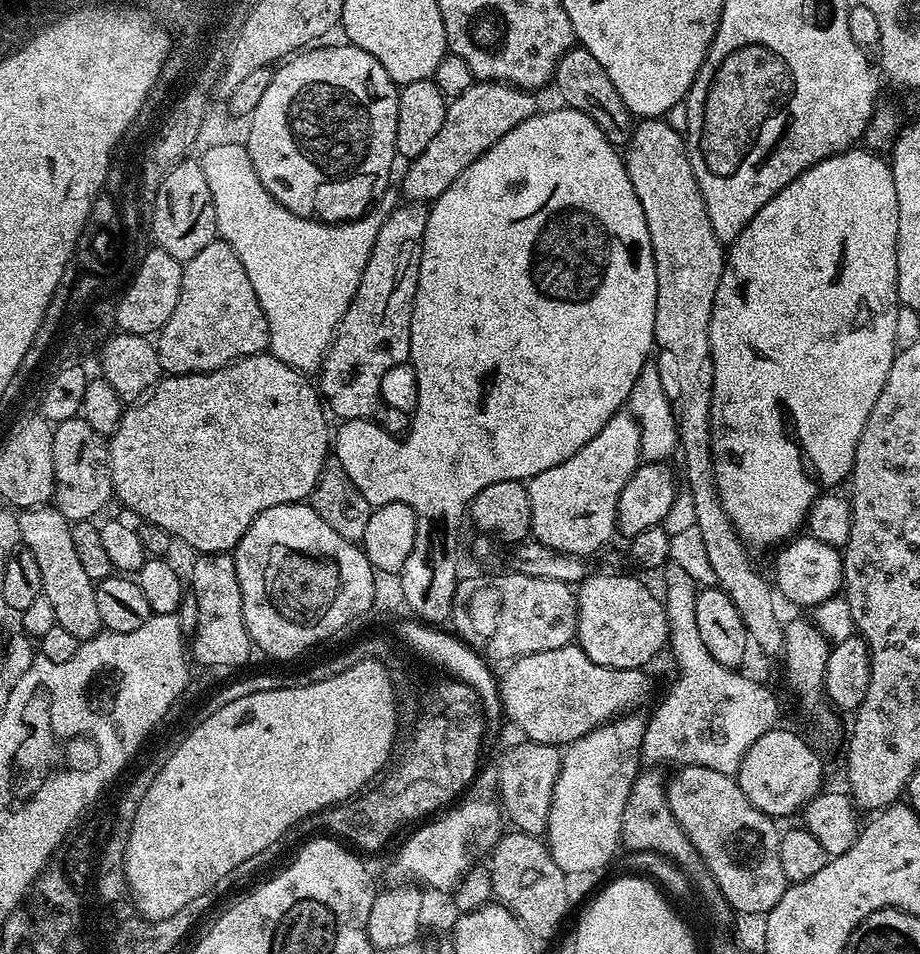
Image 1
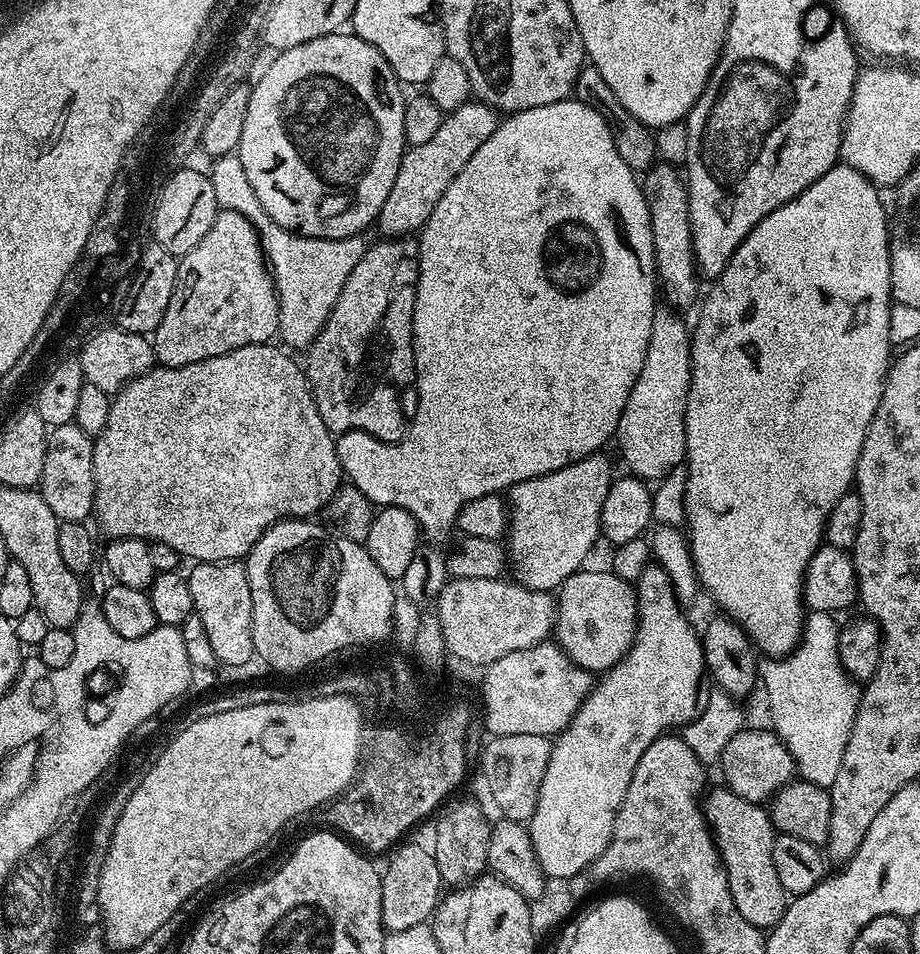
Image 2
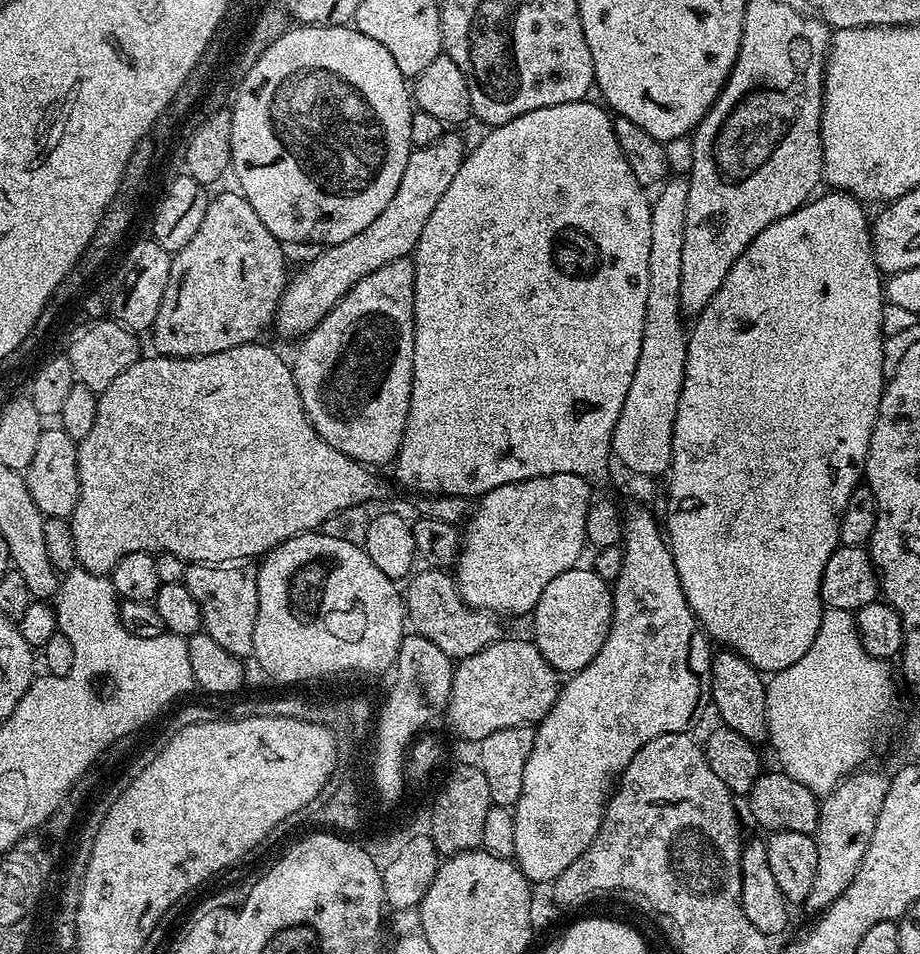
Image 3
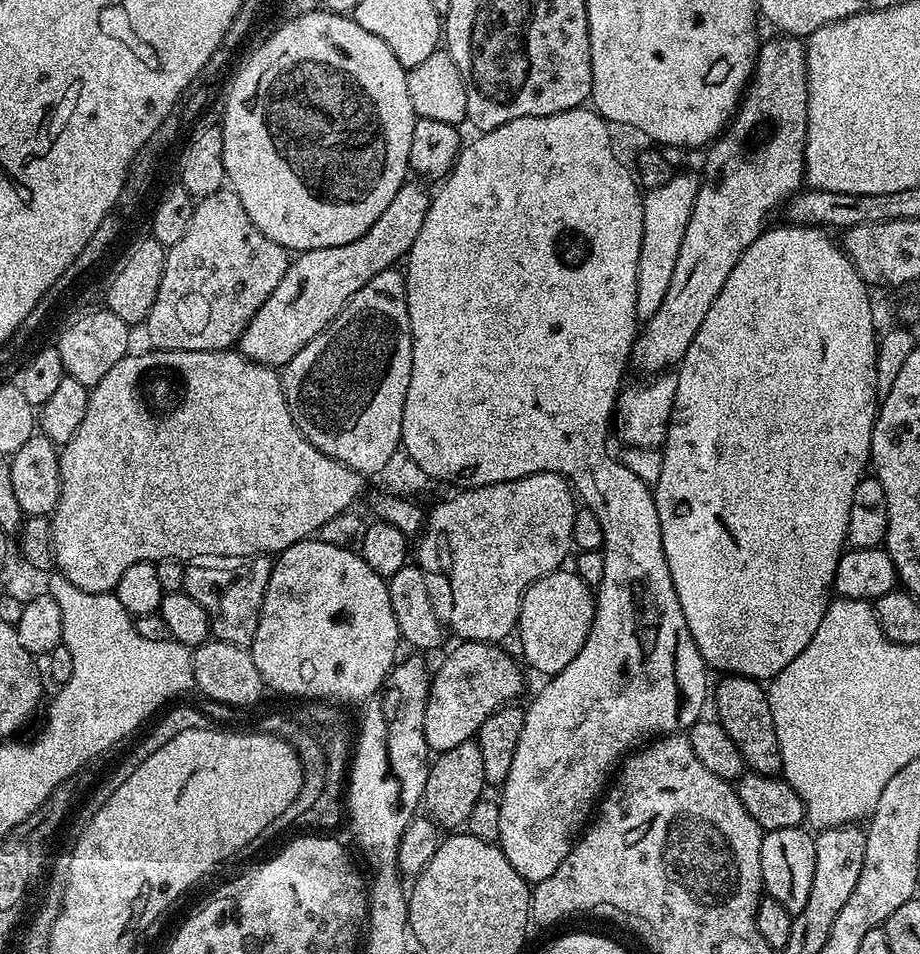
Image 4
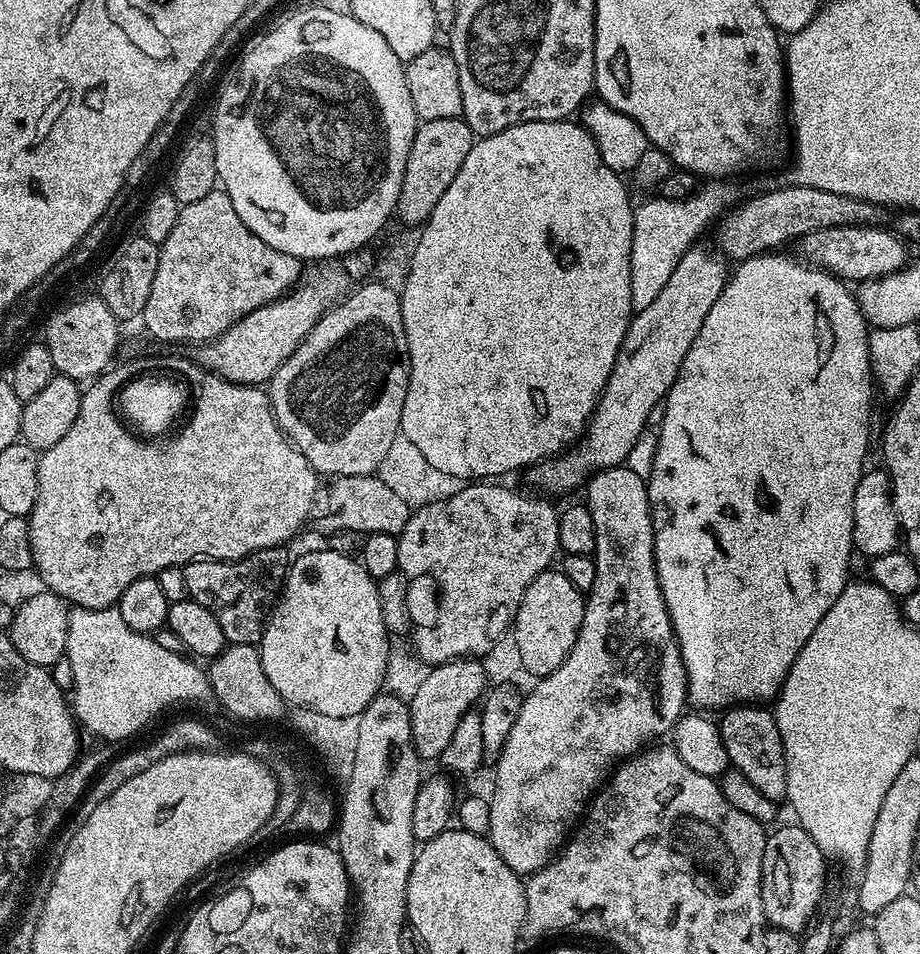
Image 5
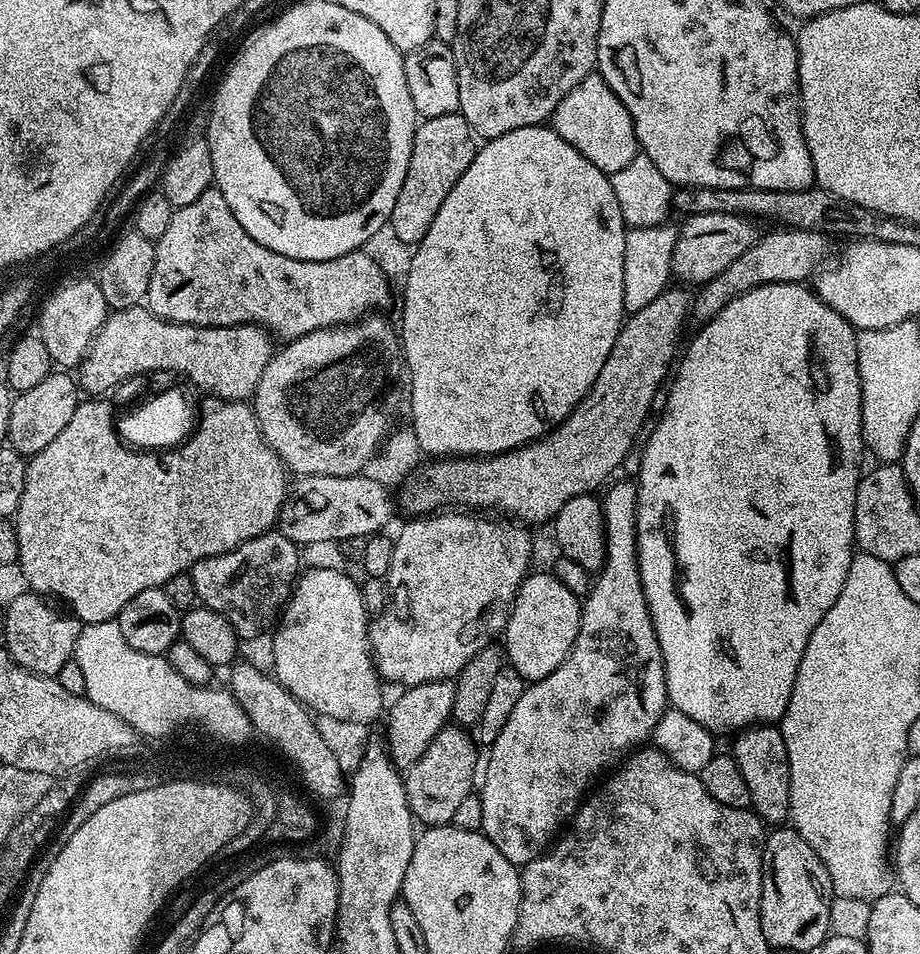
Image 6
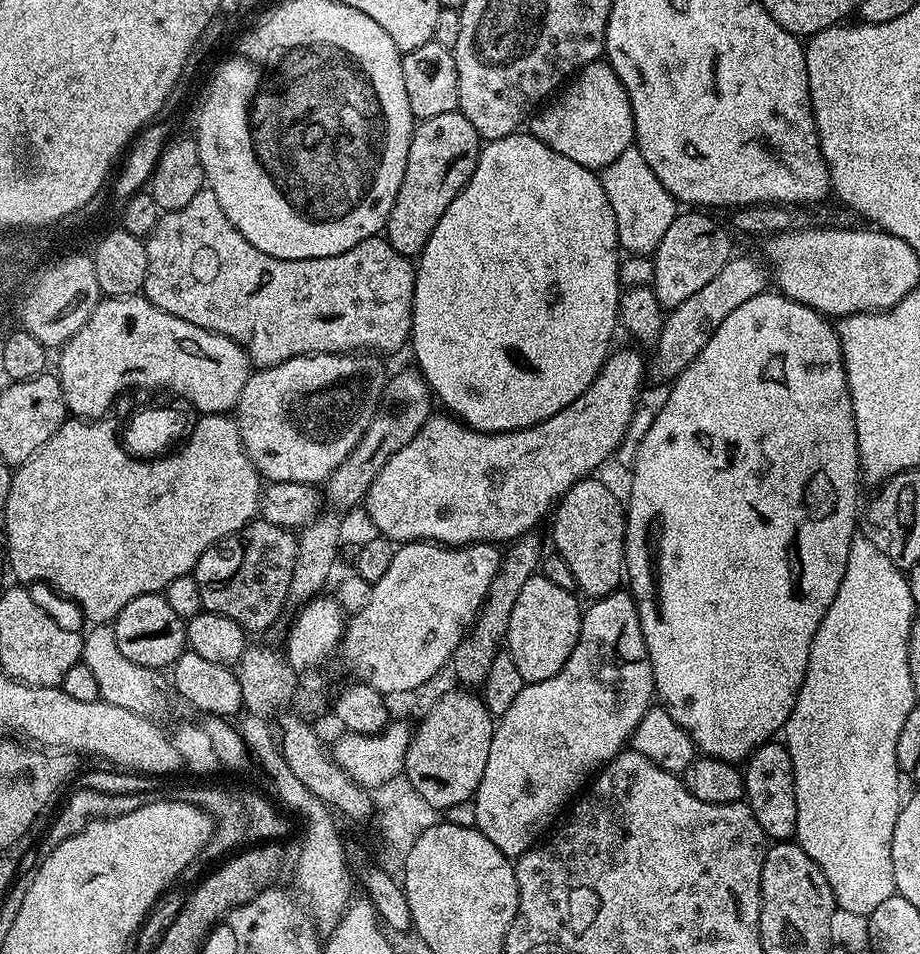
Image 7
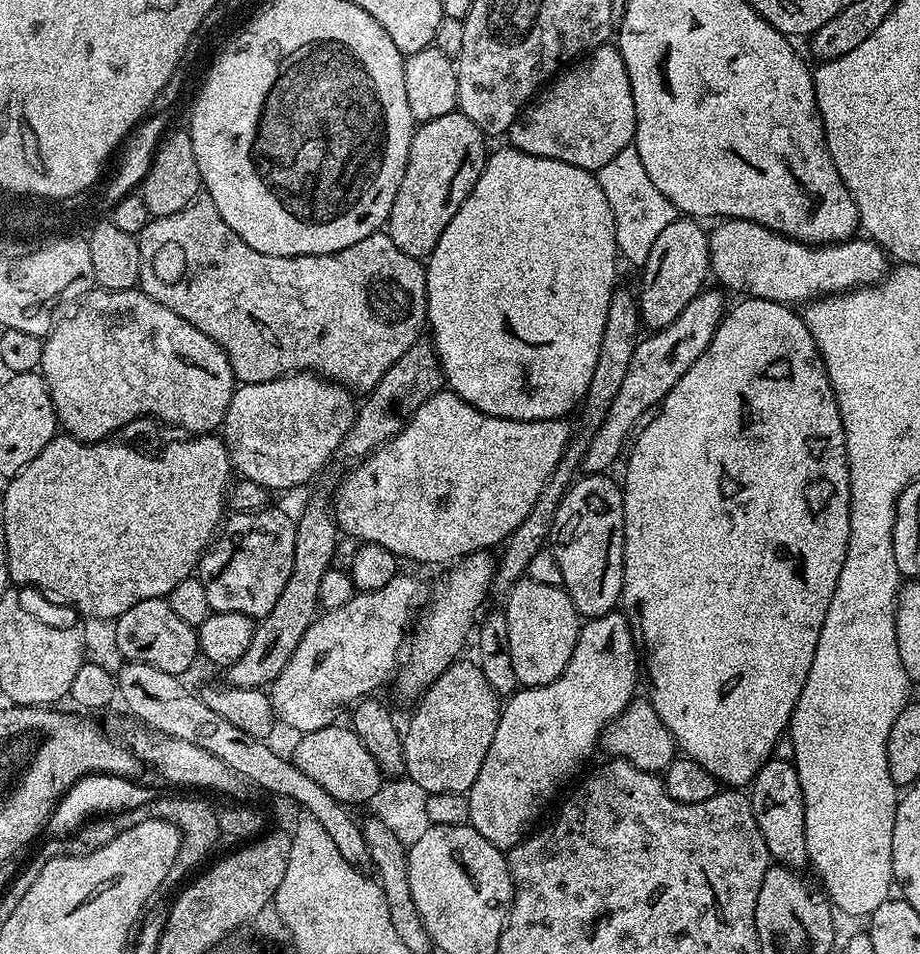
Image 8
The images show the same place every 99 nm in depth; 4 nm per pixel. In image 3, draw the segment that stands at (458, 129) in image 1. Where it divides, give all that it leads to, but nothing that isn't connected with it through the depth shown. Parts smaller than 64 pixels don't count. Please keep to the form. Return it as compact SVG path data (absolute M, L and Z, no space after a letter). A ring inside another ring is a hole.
M445 131L444 135L437 138L432 144L421 148L413 147L410 158L406 162L406 171L402 173L402 182L398 182L398 190L394 190L394 198L390 198L390 202L384 207L382 214L378 214L378 218L374 218L374 222L370 222L370 226L366 226L366 230L362 230L362 234L354 234L354 238L350 238L346 242L329 244L323 250L317 251L320 253L297 276L295 273L289 279L284 286L284 293L280 304L276 307L274 317L274 328L277 328L282 335L296 336L295 338L307 336L312 329L318 326L318 322L322 322L322 318L326 318L328 311L366 274L372 274L374 270L392 264L398 258L411 257L415 253L418 238L422 238L422 229L426 227L426 222L429 220L434 206L438 206L442 194L446 194L450 182L454 182L454 177L458 175L458 170L466 155L466 144L464 148L463 138L455 136L452 132L455 131Z

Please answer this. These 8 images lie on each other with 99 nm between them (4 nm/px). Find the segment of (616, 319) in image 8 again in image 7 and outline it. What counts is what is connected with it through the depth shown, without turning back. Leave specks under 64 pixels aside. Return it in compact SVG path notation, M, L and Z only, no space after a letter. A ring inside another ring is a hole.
M535 531L527 532L503 549L500 565L494 574L494 580L490 582L490 590L484 595L484 604L476 614L476 621L472 623L462 642L458 642L458 650L454 650L450 668L451 671L454 670L456 680L460 683L457 685L465 689L476 690L483 685L486 670L490 670L490 662L494 662L505 643L510 626L510 610L514 610L514 602L518 602L518 593L521 592L522 586L526 586L528 579L537 575L542 551L540 552L540 540L536 535Z

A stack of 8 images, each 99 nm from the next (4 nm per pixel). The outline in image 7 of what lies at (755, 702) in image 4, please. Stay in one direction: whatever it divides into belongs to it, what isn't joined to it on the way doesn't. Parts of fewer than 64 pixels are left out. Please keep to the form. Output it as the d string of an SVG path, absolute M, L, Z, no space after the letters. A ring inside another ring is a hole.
M780 742L761 744L743 765L746 803L765 837L772 842L788 842L796 835L798 807L795 806L794 766L787 747Z

